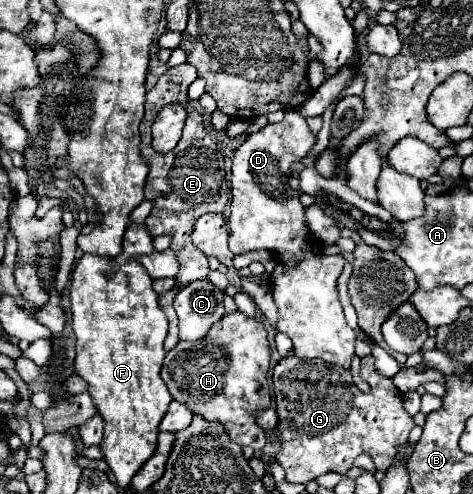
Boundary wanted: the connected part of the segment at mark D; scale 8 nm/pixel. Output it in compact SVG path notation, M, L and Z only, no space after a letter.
M288 110L282 122L268 124L260 132L250 134L248 140L234 152L232 164L232 212L228 218L230 226L230 250L234 254L244 254L252 250L268 250L274 252L276 258L274 272L270 274L270 288L274 302L280 312L278 332L284 332L292 344L294 352L300 358L322 358L324 362L336 364L344 370L350 370L350 362L354 358L354 330L346 324L342 304L338 298L336 280L342 274L344 258L342 256L328 256L322 250L314 250L308 244L310 230L306 228L306 208L300 202L300 192L292 190L288 184L288 170L294 162L300 162L310 154L316 144L316 136L306 124L306 118L298 110Z

